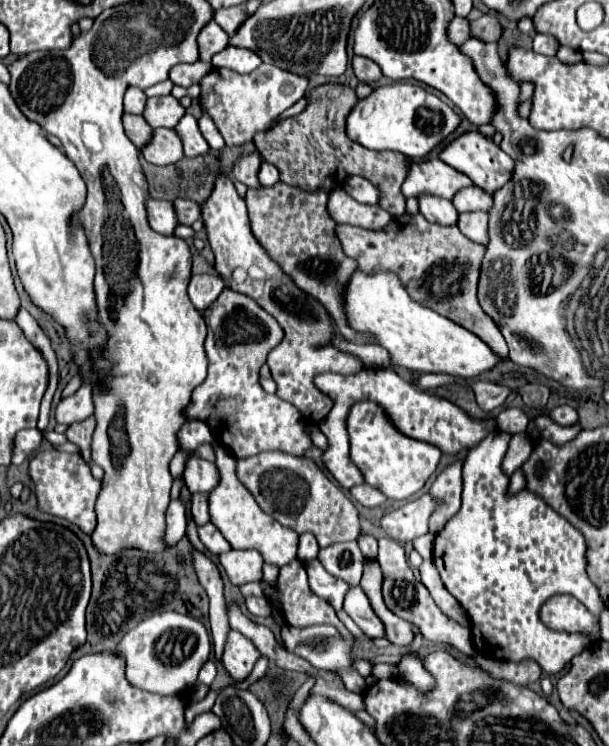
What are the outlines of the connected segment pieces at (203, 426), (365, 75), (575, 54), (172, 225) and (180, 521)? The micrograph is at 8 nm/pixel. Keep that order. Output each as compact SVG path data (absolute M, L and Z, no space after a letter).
M187 421L185 427L181 427L179 431L179 447L191 453L195 451L197 445L211 443L211 441L213 441L213 433L205 421Z
M355 57L353 59L353 69L355 69L355 75L361 83L375 83L379 81L383 75L381 75L381 69L367 57Z
M559 47L557 51L557 57L561 63L567 63L567 65L575 65L575 63L583 63L583 55L571 47Z
M149 199L147 201L147 211L149 211L149 223L151 227L155 227L155 231L163 233L163 235L173 235L179 221L175 215L175 207L171 201L157 201L157 199Z
M175 499L171 501L169 509L167 509L167 535L165 535L165 543L169 547L175 547L177 541L185 535L187 529L187 521L185 521L185 503L183 499Z

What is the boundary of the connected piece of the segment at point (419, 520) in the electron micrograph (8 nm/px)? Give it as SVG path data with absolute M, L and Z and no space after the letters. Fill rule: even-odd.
M421 495L415 501L407 501L403 507L385 513L381 517L381 529L395 541L413 541L427 533L427 519L435 509L435 501L429 495Z

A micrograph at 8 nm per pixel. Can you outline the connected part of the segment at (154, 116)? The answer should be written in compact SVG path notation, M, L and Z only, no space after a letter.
M173 95L151 97L147 101L145 113L143 113L145 121L153 129L159 129L159 127L177 127L177 121L183 115L185 115L185 107Z

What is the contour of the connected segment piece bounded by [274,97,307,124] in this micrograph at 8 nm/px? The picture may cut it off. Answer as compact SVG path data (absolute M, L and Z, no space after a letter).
M306 97L300 99L297 103L291 106L289 109L285 110L277 119L274 124L277 124L279 121L286 119L287 117L293 117L301 113L307 105Z

